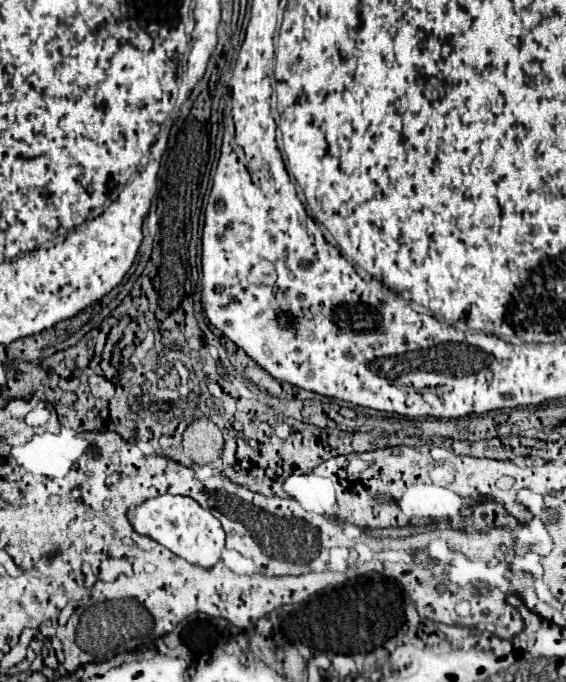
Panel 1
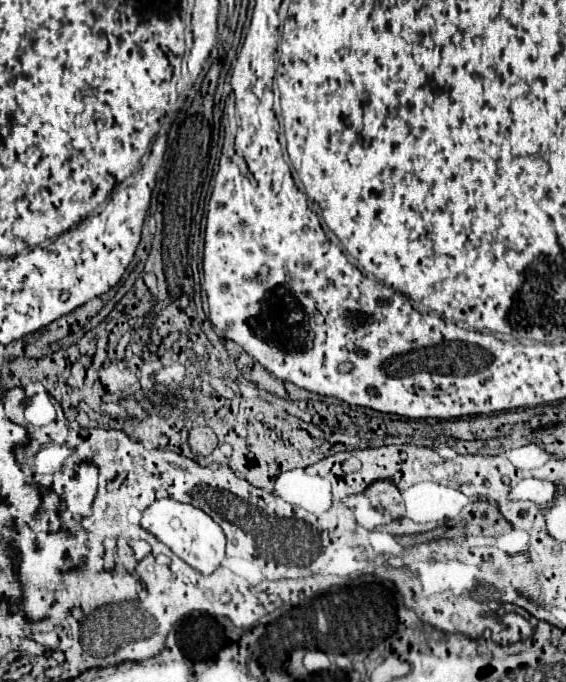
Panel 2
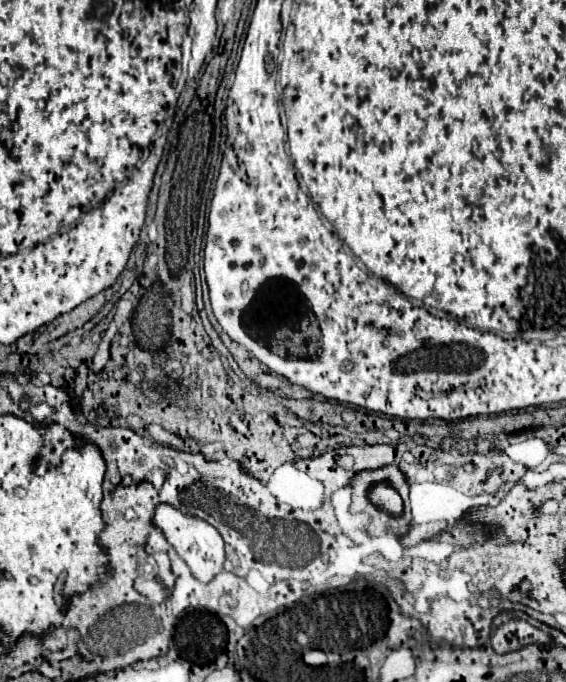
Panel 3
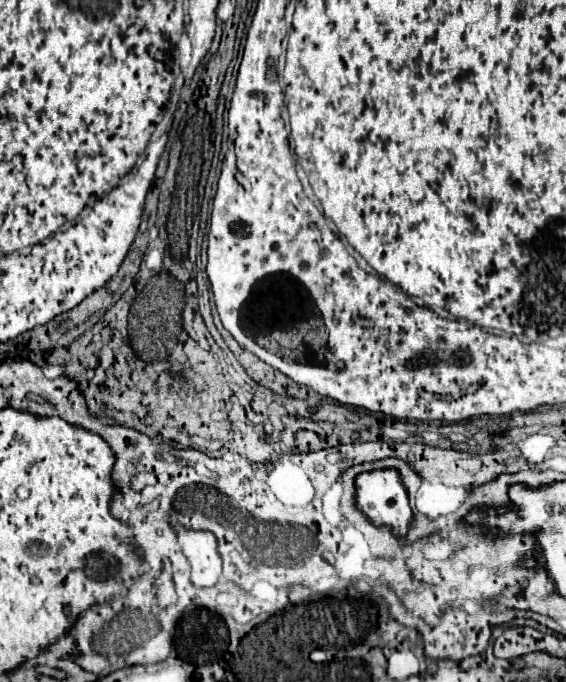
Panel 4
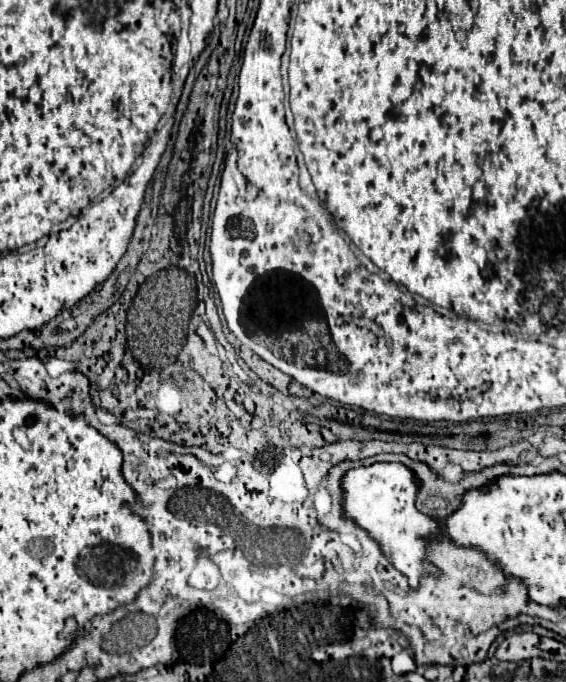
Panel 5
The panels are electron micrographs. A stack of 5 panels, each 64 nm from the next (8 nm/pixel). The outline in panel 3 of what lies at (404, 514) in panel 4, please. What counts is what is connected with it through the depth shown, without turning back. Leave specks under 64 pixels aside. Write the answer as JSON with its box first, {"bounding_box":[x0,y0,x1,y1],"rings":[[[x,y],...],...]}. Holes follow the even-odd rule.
{"bounding_box":[370,482,402,514],"rings":[[[386,482],[376,484],[370,490],[370,500],[380,508],[390,514],[402,514],[402,500],[394,488],[390,488]]]}

